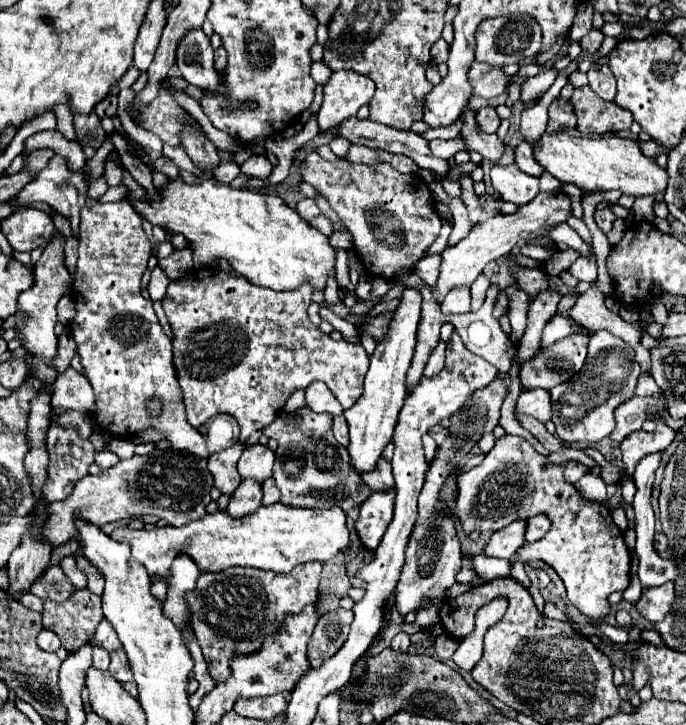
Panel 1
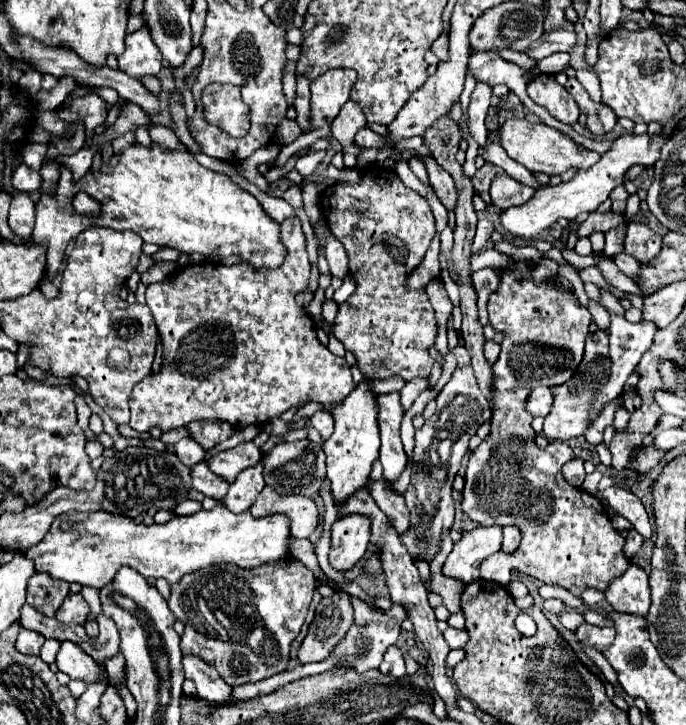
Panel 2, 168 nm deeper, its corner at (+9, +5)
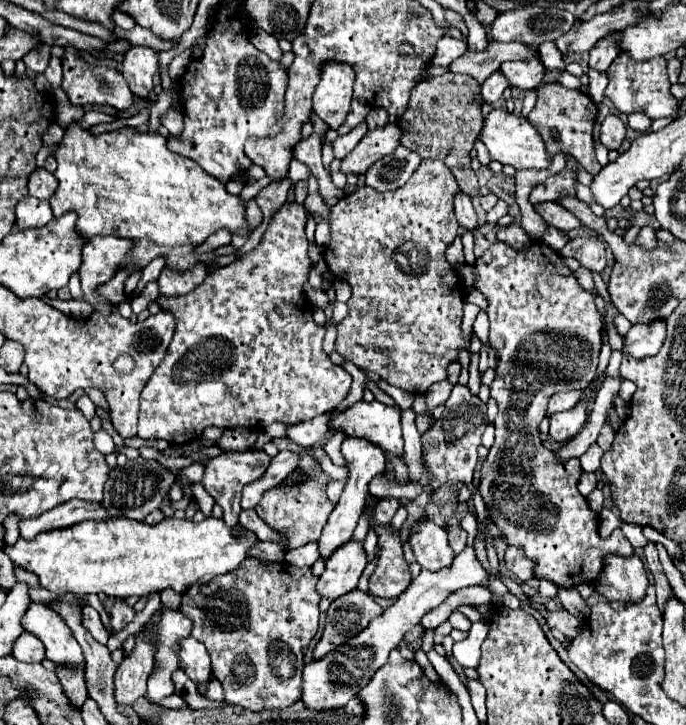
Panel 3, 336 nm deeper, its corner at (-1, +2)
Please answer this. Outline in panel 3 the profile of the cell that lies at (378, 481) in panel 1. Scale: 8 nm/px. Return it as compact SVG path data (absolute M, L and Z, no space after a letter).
M426 521L420 529L420 533L410 537L416 561L422 569L428 571L440 571L442 567L448 567L454 561L454 551L448 545L446 529L438 527L434 521Z

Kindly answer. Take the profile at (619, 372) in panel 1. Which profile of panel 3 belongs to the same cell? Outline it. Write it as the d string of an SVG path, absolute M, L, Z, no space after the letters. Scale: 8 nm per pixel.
M580 401L572 411L550 415L550 437L552 437L552 441L558 441L558 443L570 441L582 429L586 417L588 415L584 409L584 401Z

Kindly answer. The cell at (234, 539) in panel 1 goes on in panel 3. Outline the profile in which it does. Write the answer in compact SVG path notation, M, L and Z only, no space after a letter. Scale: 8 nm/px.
M118 517L112 521L86 521L58 531L44 531L32 541L20 537L14 545L4 545L4 553L16 567L36 573L40 587L52 593L74 593L76 597L92 593L104 593L108 597L142 597L148 593L160 593L168 587L176 593L184 593L196 581L208 581L214 575L240 567L240 563L248 557L248 549L256 543L256 535L244 527L238 529L240 537L234 537L222 519L214 517L208 517L202 523L194 523L190 519L164 519L158 525Z

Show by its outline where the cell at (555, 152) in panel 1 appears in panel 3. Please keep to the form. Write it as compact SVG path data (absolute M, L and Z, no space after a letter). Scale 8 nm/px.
M492 109L486 115L478 139L486 145L490 159L502 165L512 165L514 169L546 169L550 165L544 141L540 139L538 131L522 115L508 113L506 109Z

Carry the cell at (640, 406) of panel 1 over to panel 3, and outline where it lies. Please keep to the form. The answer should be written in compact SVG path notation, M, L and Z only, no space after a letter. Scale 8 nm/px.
M594 443L590 447L590 451L586 455L582 455L580 459L580 465L582 465L582 471L586 473L594 473L600 469L600 459L602 459L602 453L600 453L600 447Z

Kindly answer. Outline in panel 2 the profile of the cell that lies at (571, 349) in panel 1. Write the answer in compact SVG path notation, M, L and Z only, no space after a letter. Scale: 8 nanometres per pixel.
M512 262L500 274L500 286L488 300L490 324L498 332L506 332L502 340L500 358L494 364L494 398L492 398L492 430L482 440L482 444L470 454L466 468L466 484L462 490L462 512L482 524L482 526L508 526L514 524L522 530L522 539L518 549L511 554L498 551L480 564L480 578L499 585L508 585L511 572L520 570L528 576L534 576L546 584L556 584L580 598L584 590L602 590L608 588L616 576L624 574L628 560L624 558L622 546L624 538L616 532L608 520L608 512L598 498L584 492L582 488L572 488L562 478L562 466L574 458L572 448L564 444L548 444L540 450L534 442L536 432L532 430L532 414L524 408L524 402L532 388L536 386L556 386L570 380L578 368L584 354L584 340L588 336L588 324L592 322L590 312L581 306L574 294L562 294L556 290L552 280L534 284L530 272L534 264L530 262Z

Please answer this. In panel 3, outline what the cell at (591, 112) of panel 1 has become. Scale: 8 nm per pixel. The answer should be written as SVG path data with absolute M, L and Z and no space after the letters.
M608 115L600 127L600 141L606 149L620 149L624 133L626 133L624 123L616 115Z

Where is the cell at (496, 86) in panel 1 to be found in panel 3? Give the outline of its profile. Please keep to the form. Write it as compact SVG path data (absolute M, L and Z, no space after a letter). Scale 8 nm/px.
M538 57L502 63L500 71L506 75L510 85L514 85L518 89L524 89L524 91L534 89L542 81L542 77L546 73L546 69L544 69L544 65L542 65L542 61Z

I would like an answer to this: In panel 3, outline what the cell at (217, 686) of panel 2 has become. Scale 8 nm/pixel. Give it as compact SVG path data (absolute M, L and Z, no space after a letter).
M186 637L178 645L180 645L178 649L180 669L194 683L208 683L212 679L212 667L210 667L210 657L208 657L206 647L194 637Z

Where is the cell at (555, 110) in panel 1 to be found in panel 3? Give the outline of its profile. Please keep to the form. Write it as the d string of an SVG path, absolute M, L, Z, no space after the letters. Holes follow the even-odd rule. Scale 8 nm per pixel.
M548 83L538 91L538 101L532 113L528 115L528 123L536 127L536 131L542 135L542 141L546 143L546 151L552 151L550 155L556 155L556 151L566 149L580 163L580 167L594 177L598 175L598 169L602 169L594 157L594 141L592 141L596 115L598 115L598 107L586 93L564 89L562 85L556 83ZM552 131L556 131L560 139L552 139Z

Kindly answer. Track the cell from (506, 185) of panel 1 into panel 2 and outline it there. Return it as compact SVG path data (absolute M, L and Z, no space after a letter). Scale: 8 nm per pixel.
M498 174L494 180L492 180L492 186L490 186L490 196L492 196L492 204L498 206L500 210L506 210L510 206L520 206L524 204L526 200L530 200L534 194L534 188L528 188L526 184L520 184L518 180L512 180L510 176L504 176Z

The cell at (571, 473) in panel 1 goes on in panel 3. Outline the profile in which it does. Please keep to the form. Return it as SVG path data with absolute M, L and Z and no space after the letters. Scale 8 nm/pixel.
M582 473L580 483L578 483L578 491L586 497L594 489L596 489L596 475L594 473Z

